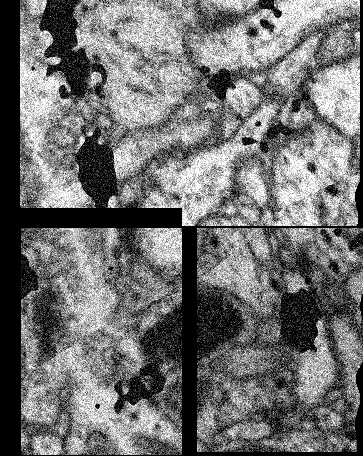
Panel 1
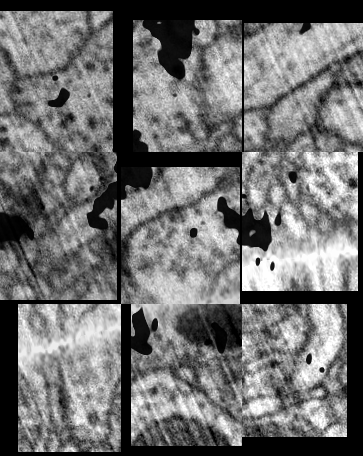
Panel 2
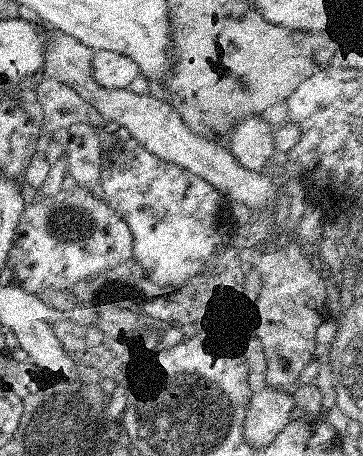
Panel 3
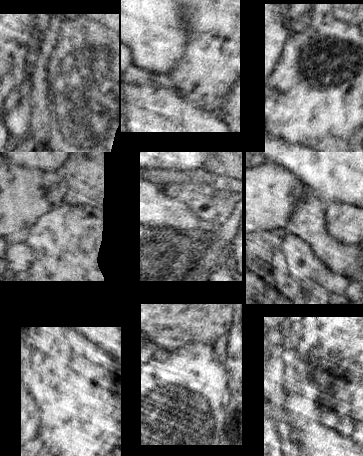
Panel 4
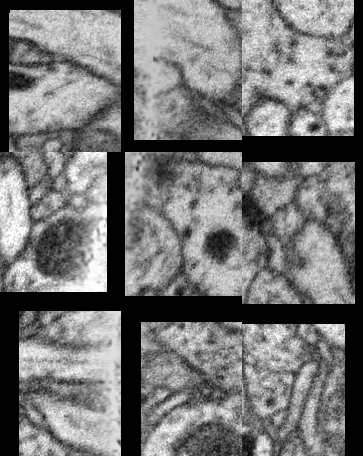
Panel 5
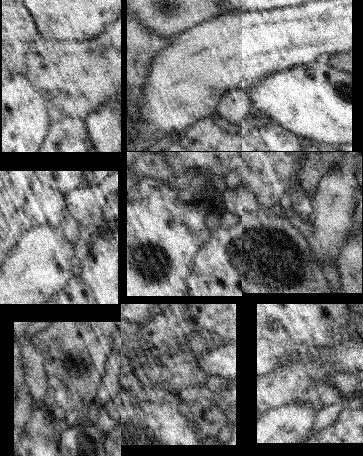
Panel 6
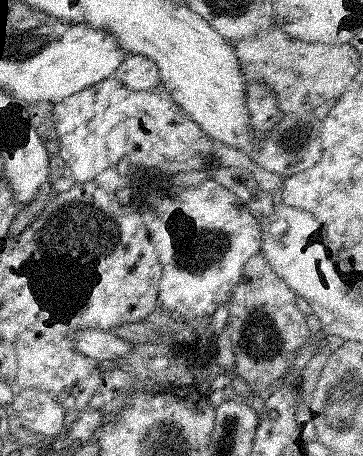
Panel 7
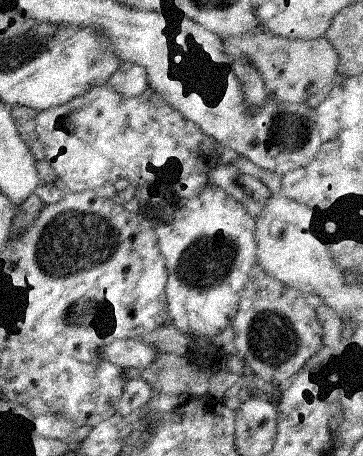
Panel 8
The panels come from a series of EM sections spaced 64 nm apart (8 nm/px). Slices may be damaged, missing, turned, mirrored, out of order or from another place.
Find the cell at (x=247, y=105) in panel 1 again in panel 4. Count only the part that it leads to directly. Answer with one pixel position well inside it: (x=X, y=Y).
(x=352, y=226)

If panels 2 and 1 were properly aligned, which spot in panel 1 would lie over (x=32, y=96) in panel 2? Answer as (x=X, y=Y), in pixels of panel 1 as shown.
(x=44, y=37)

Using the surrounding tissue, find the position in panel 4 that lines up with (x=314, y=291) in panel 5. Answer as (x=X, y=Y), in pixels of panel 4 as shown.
(x=291, y=425)

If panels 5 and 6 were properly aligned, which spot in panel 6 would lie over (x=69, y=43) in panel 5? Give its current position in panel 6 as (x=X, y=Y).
(x=318, y=45)

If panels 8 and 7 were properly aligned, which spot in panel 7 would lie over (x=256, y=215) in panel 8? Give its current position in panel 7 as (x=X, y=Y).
(x=259, y=214)

